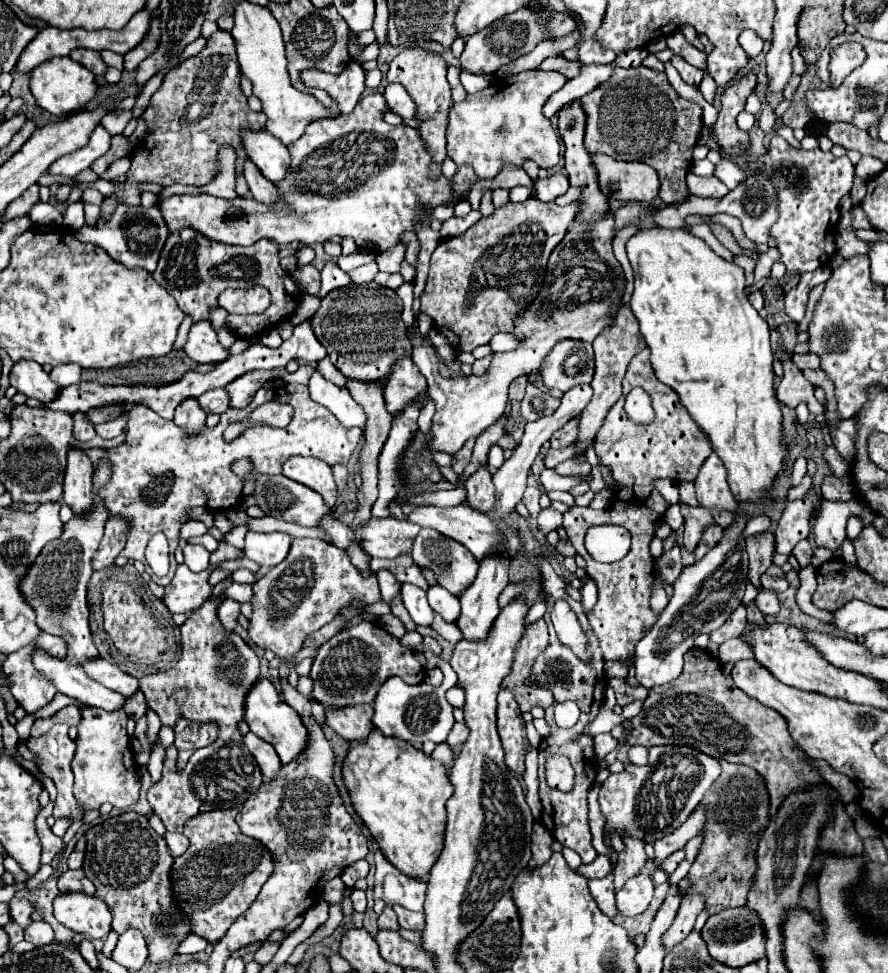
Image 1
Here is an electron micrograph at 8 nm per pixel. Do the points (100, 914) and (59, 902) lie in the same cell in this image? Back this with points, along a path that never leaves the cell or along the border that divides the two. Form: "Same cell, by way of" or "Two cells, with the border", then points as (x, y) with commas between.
Same cell, by way of (91, 915), (80, 909)

